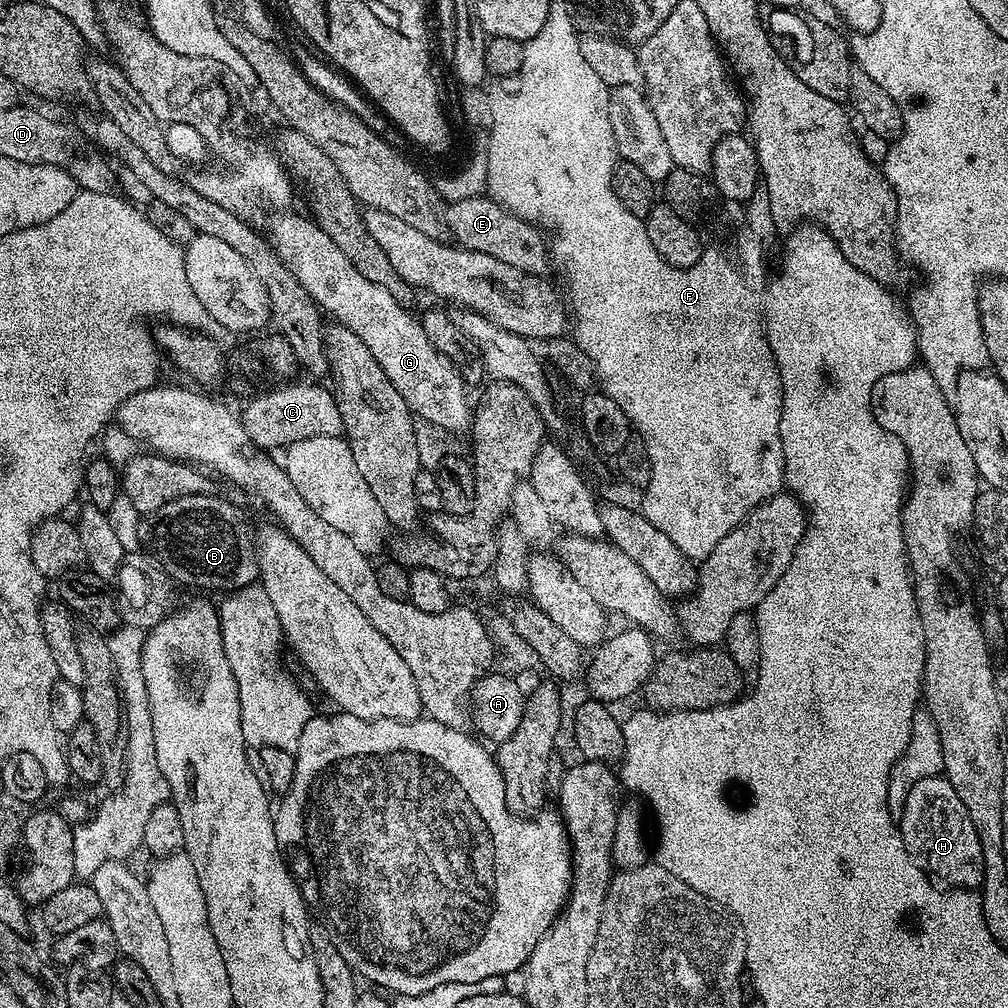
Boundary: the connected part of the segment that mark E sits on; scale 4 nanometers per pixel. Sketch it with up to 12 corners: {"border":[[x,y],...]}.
{"border":[[487,195],[442,215],[461,248],[535,276],[550,268],[545,233]]}

